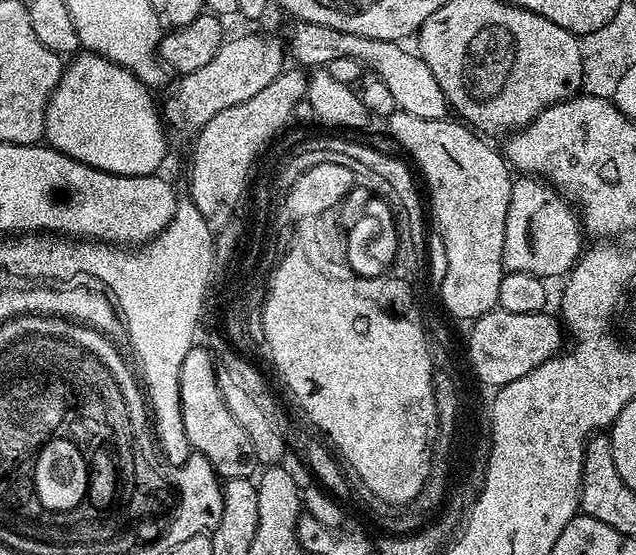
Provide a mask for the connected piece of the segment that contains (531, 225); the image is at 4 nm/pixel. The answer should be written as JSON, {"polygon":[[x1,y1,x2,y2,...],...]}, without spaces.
{"polygon":[[518,177,512,182,508,213,504,221,504,257,506,271,532,273,544,281,570,274,583,250,584,228,580,216,565,197,538,177]]}

